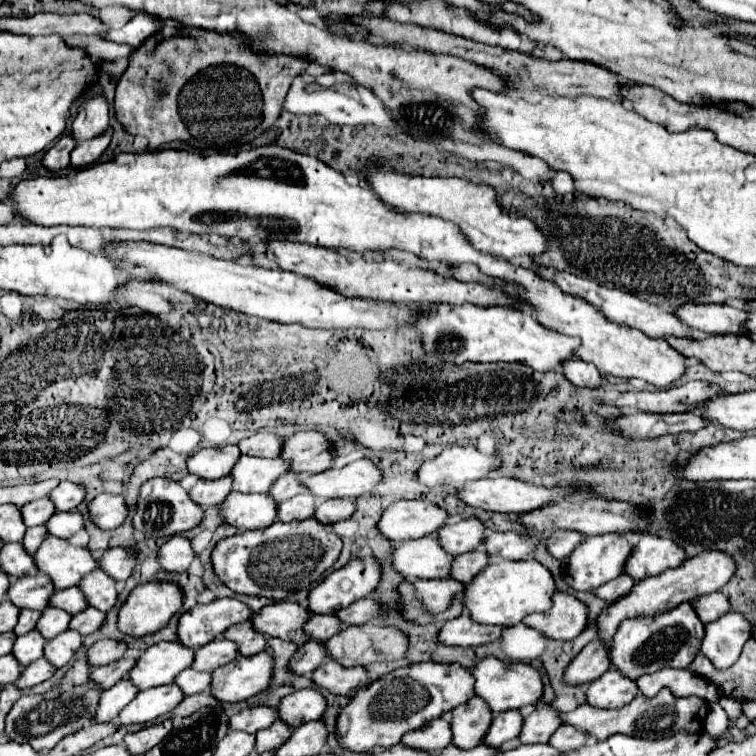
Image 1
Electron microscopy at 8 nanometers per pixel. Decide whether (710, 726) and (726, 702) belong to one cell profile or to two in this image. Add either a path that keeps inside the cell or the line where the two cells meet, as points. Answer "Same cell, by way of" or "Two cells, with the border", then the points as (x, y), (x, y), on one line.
Two cells, with the border (719, 701), (721, 707), (723, 707), (723, 709), (726, 711), (726, 714), (729, 716), (729, 731)

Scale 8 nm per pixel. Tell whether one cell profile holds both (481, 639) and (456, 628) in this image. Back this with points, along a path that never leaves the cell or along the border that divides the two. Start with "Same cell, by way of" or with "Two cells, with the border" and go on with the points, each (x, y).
Same cell, by way of (460, 637)

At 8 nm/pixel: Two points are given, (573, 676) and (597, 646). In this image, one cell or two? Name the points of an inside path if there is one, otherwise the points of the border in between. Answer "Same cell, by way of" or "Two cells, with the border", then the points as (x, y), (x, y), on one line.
Same cell, by way of (589, 650)

